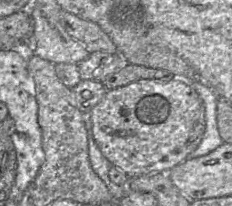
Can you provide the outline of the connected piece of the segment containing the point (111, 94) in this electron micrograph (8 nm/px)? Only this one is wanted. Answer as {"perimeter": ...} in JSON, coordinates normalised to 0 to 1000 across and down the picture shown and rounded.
{"perimeter":[[[767,379],[625,383],[466,437],[388,549],[431,733],[556,864],[720,840],[802,777],[884,641],[879,505],[845,442]]]}

